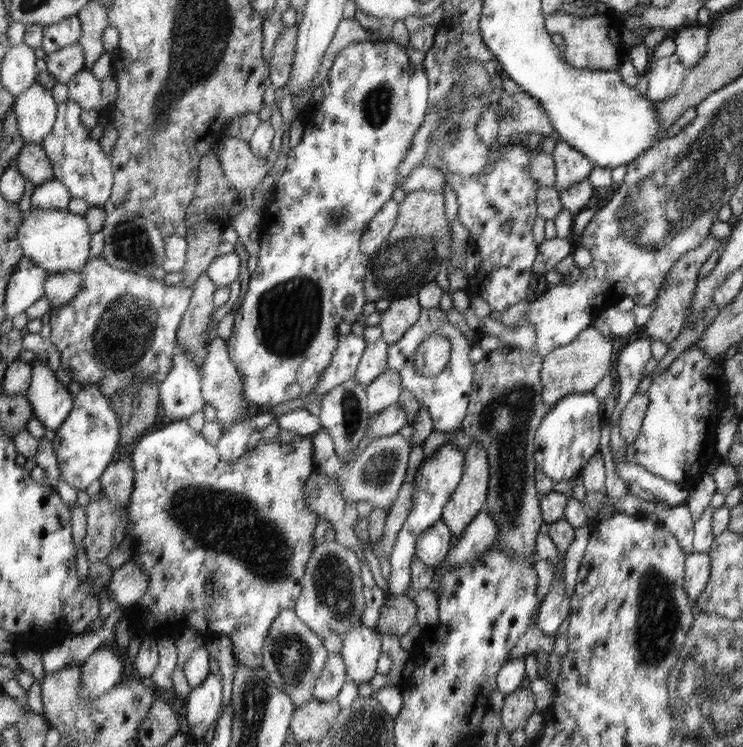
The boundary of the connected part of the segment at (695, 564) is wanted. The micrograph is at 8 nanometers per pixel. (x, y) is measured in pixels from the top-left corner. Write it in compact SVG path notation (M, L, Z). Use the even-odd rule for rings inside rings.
M690 553L685 560L685 588L694 603L706 588L711 573L711 558L708 553Z

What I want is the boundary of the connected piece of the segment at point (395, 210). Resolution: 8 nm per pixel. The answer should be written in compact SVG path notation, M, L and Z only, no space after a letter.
M390 199L385 206L378 211L374 220L370 221L366 232L362 233L361 249L366 256L372 257L389 239L390 232L396 227L397 217L400 214L400 204Z

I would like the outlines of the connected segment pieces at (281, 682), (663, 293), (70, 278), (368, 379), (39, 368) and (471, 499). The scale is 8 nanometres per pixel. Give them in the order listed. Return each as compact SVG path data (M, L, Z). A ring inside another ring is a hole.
M286 608L277 616L267 635L263 648L264 670L272 677L278 689L290 694L290 701L294 701L297 710L298 707L312 701L315 683L326 667L328 656L324 640L294 612L293 608Z
M710 232L698 248L694 248L694 251L686 253L686 255L683 255L678 260L678 264L674 265L669 275L666 276L665 283L662 284L657 299L654 300L656 309L652 311L650 319L644 325L645 332L648 333L648 336L654 340L661 340L669 346L672 344L672 340L682 332L683 326L685 326L687 318L689 318L689 311L691 310L694 289L696 289L700 269L710 256L717 250L720 250L720 248L722 248L722 242Z
M82 270L50 273L44 284L45 298L52 308L69 303L82 288Z
M381 337L374 343L366 343L365 355L362 356L357 374L353 378L366 386L374 382L388 368L389 346Z
M38 358L25 397L30 401L35 417L48 430L58 430L74 407L74 396L56 380L54 372L46 363L40 362Z
M477 439L465 450L464 475L462 488L453 492L449 505L444 508L441 521L444 521L450 532L460 538L467 530L472 518L480 512L486 502L488 492L488 461L486 449Z

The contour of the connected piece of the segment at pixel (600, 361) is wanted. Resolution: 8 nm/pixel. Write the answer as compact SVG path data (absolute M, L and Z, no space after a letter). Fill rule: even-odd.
M588 327L582 331L571 344L555 349L544 360L541 369L542 400L551 407L566 395L574 393L589 393L598 386L604 374L610 372L614 346L612 342L600 334L597 328Z

